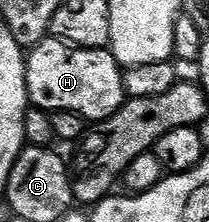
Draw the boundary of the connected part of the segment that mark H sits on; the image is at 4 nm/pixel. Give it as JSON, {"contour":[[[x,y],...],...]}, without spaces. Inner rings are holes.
{"contour":[[[46,37],[38,46],[27,52],[24,60],[26,69],[26,89],[28,101],[33,107],[49,113],[53,111],[69,111],[81,115],[85,121],[108,119],[126,101],[124,94],[124,71],[111,50],[99,47],[77,47],[63,39]]]}

